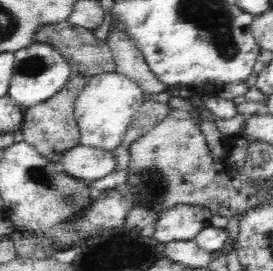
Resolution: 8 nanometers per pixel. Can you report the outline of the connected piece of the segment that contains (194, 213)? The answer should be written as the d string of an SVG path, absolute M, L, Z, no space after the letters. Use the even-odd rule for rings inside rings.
M175 206L169 210L162 211L159 214L158 221L155 223L155 231L153 237L161 243L171 243L174 241L186 242L195 239L199 231L203 231L205 227L211 227L211 218L213 213L206 207L195 206Z

